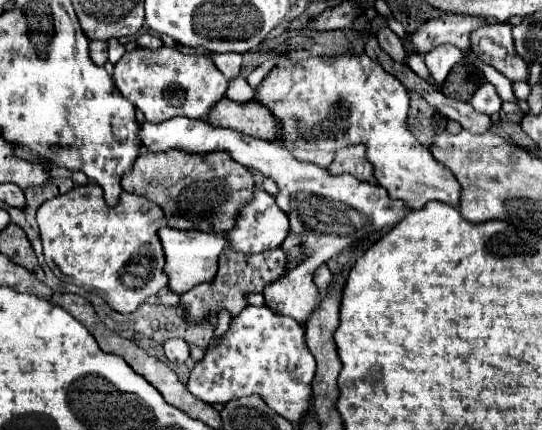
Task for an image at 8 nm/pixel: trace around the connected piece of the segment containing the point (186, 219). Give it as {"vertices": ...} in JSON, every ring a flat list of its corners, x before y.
{"vertices":[[143,149,131,171,127,171,121,179,123,191,143,195,159,203,169,227,185,231,199,229,205,233,229,231,235,225,235,217,243,207,243,201,249,201,253,195,253,185,251,171,235,163,227,153,209,153,201,157,177,149,161,153]]}

